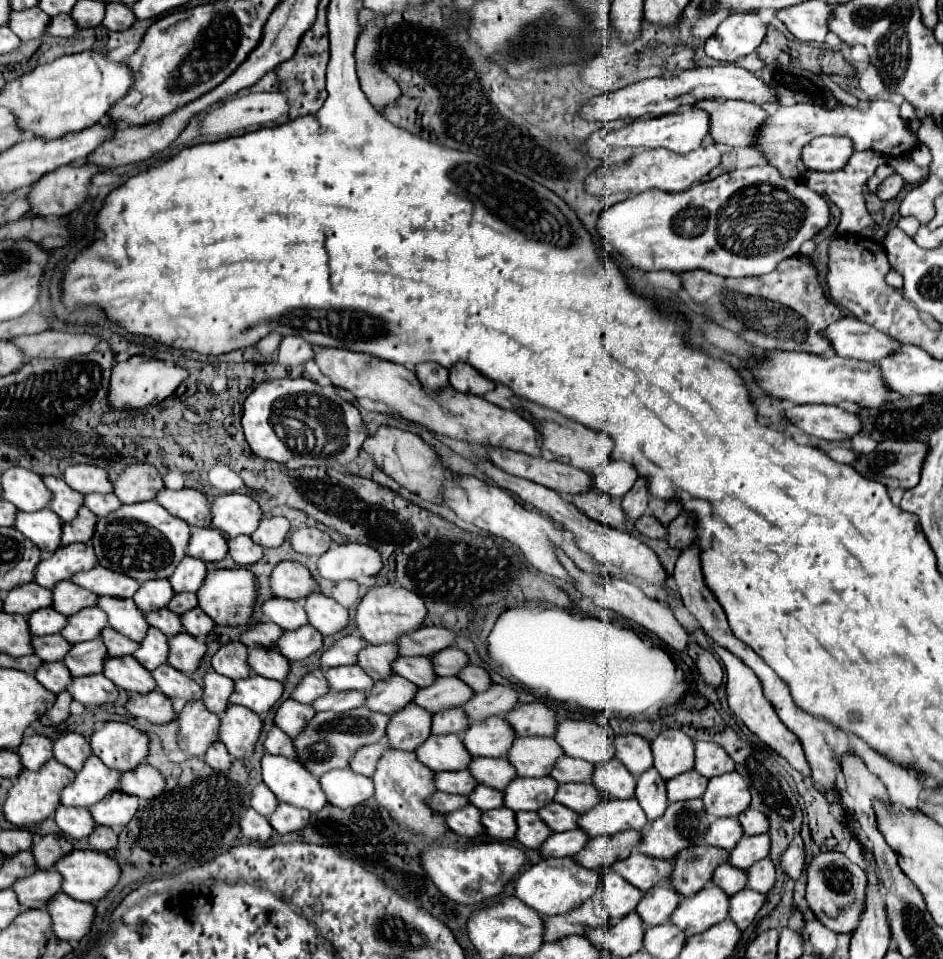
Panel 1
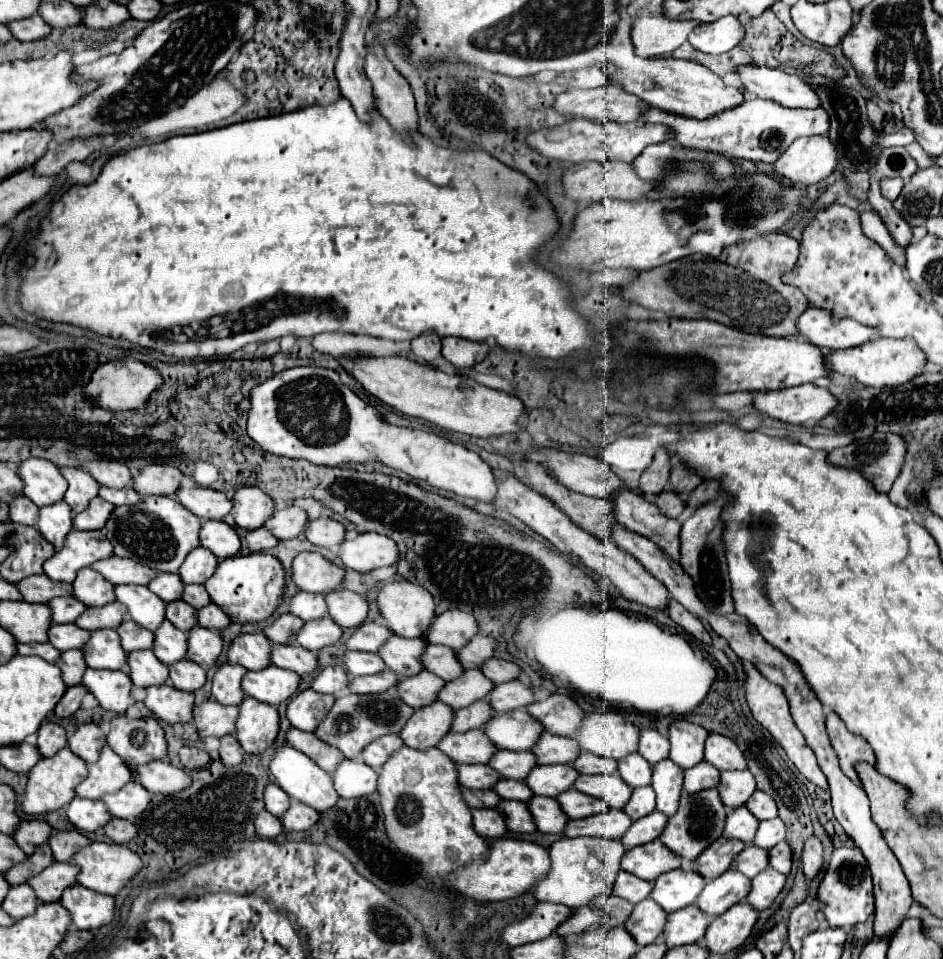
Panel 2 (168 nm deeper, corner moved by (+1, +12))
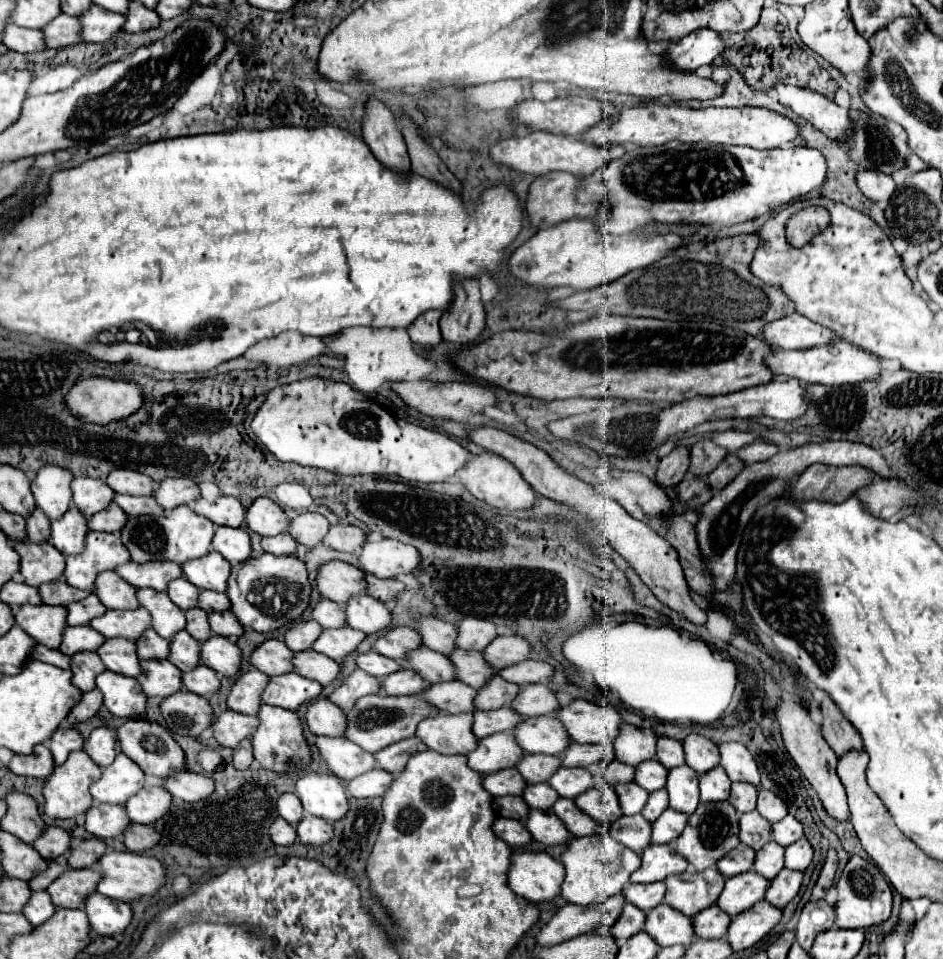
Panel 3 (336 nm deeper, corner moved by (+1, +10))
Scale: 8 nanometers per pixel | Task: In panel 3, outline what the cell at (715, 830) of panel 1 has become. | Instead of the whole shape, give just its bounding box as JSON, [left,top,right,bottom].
[739,811,771,849]

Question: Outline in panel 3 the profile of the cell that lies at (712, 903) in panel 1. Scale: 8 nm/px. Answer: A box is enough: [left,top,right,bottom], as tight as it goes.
[717,871,769,917]

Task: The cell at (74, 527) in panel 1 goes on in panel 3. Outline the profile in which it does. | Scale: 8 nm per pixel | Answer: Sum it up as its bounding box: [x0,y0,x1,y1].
[89,503,127,533]

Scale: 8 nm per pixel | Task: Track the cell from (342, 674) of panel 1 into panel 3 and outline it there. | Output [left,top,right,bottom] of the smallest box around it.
[357,651,399,679]

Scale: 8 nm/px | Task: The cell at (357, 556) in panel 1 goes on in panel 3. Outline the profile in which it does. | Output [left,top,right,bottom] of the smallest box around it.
[359,539,419,579]

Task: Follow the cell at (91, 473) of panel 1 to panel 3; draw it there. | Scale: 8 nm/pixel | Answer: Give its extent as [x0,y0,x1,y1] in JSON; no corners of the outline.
[103,469,153,495]

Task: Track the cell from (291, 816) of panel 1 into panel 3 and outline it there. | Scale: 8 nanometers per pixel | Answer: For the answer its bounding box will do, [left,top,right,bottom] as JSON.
[297,815,333,845]

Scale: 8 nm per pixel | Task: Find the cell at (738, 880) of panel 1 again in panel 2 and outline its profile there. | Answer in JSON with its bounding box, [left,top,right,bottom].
[731,845,769,879]

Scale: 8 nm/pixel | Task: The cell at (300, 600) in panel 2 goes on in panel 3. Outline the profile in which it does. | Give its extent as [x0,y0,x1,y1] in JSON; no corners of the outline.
[311,599,345,629]

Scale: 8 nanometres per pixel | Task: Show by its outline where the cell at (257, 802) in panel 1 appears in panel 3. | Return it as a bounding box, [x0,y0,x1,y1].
[277,793,303,825]

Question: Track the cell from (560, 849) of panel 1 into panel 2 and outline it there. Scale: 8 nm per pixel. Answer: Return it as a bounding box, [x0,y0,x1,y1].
[563,809,633,839]

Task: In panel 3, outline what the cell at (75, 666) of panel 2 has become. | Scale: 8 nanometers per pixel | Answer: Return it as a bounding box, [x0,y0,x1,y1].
[71,651,105,691]

